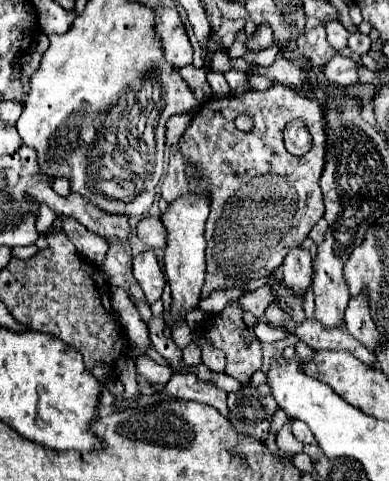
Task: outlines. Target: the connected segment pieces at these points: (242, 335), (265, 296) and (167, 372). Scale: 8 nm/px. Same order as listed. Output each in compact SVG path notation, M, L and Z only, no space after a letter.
M229 302L223 312L219 314L211 314L211 316L205 316L205 328L203 328L203 334L205 338L215 344L217 348L221 348L225 354L227 354L227 366L225 366L225 372L229 376L233 376L235 380L239 382L247 382L253 372L257 372L261 368L261 362L263 362L263 352L261 352L261 342L257 340L255 334L251 334L243 322L243 310L235 304L235 302Z
M263 286L263 288L257 288L257 290L253 290L253 292L245 292L245 294L237 300L237 304L239 304L241 308L253 312L257 318L263 318L265 308L271 304L271 300L273 300L271 290Z
M139 354L139 356L135 356L133 360L135 360L135 366L137 366L137 374L139 374L143 380L151 382L151 384L167 384L169 378L171 378L171 374L173 374L171 368L159 366L157 362L153 362L153 360L151 360L149 356L145 356L145 354Z

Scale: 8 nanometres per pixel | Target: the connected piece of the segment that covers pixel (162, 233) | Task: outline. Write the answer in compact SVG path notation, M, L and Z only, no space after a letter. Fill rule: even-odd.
M153 216L143 218L137 224L137 236L149 248L165 248L167 246L167 230L159 218L153 218Z

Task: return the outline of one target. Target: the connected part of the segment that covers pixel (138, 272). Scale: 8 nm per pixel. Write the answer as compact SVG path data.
M153 250L141 252L133 258L133 276L141 284L149 304L161 298L161 292L165 286L165 276L161 272L159 260Z

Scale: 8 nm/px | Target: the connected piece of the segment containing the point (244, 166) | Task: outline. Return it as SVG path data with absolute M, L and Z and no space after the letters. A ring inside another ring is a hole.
M273 84L269 90L247 90L243 94L229 94L225 98L211 96L207 102L199 106L199 110L193 116L191 126L181 136L181 154L173 154L169 160L169 168L165 174L165 182L161 184L161 198L167 202L175 202L183 194L193 194L193 190L199 190L199 194L209 196L209 218L205 224L205 240L207 240L207 278L203 284L201 296L207 298L211 290L215 288L233 288L243 286L251 278L263 278L269 272L277 270L287 254L289 248L299 246L311 228L317 224L317 220L325 214L323 206L323 194L319 186L321 172L325 170L325 150L327 150L327 132L325 132L325 116L323 106L315 100L307 100L305 94ZM239 114L247 114L253 120L253 130L243 132L237 130L235 118ZM301 118L309 126L309 132L313 136L313 146L305 156L293 156L283 146L283 128L289 120ZM191 162L201 168L203 180L199 184L191 184L185 180L183 164Z

